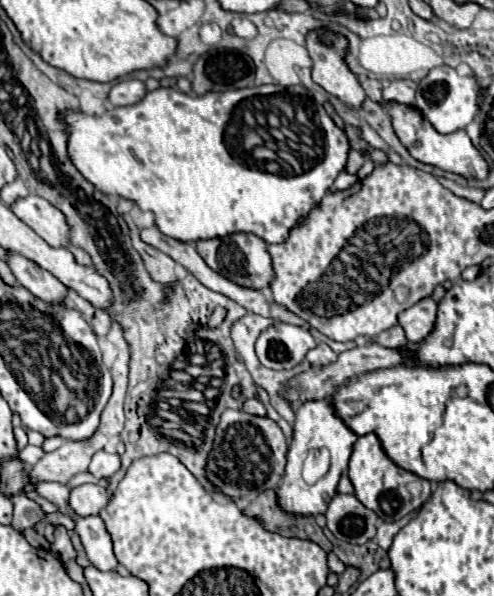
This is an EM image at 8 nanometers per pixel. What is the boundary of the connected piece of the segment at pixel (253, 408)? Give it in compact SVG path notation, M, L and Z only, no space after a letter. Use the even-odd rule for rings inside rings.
M251 398L251 400L247 400L245 404L243 404L243 412L247 412L247 414L253 414L253 416L267 416L267 410L265 410L265 406L257 400L257 398Z

